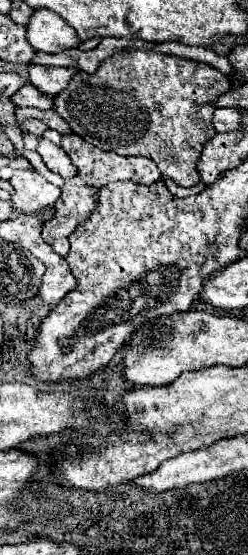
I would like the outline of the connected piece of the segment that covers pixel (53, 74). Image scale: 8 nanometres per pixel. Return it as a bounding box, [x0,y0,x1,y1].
[30,64,76,96]

